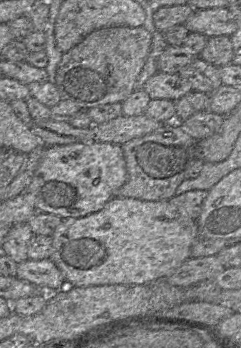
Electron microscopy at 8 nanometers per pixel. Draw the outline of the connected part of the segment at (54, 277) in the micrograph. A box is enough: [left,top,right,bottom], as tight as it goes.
[16,259,66,293]

